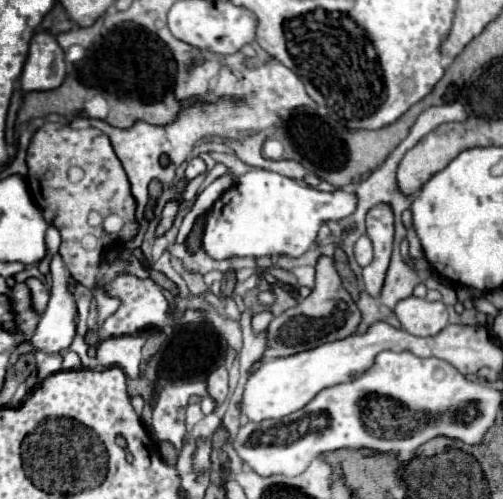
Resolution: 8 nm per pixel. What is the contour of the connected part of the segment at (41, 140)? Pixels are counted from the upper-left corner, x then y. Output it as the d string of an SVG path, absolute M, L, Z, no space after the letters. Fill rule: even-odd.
M45 121L31 139L27 151L27 167L29 167L27 183L33 201L43 211L45 221L55 225L61 233L59 255L63 257L63 263L67 265L71 277L75 277L77 283L93 289L103 251L109 247L109 243L115 237L109 235L103 229L103 225L99 227L89 225L89 215L99 213L101 217L107 215L123 217L125 227L119 233L119 239L123 241L131 239L137 233L137 225L133 225L135 201L129 191L127 175L109 143L109 137L95 127L73 129L67 127L65 123ZM71 167L83 169L85 175L81 181L77 183L69 181L67 173Z

